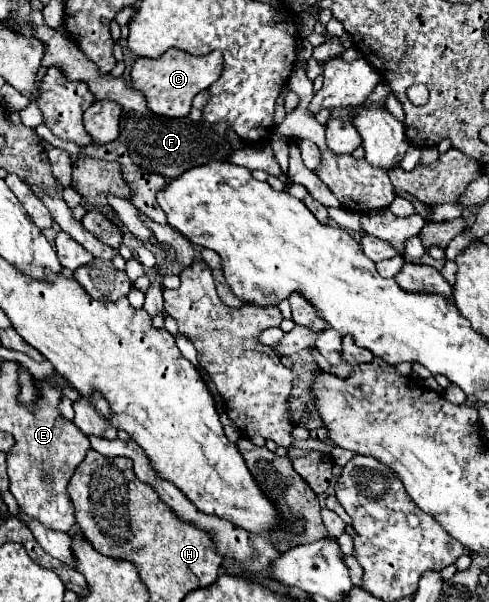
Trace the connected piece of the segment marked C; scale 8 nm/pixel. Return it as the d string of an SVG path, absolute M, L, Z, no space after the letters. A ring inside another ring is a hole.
M169 49L157 59L137 59L131 67L131 85L137 87L145 99L149 111L161 117L185 117L191 111L191 101L199 91L205 91L221 75L223 59L221 53L213 51L207 57L195 57L179 49Z

